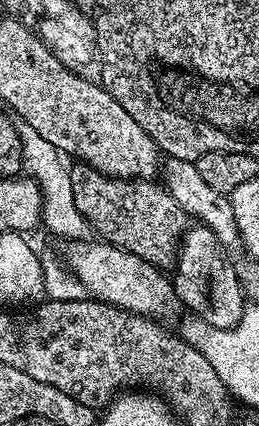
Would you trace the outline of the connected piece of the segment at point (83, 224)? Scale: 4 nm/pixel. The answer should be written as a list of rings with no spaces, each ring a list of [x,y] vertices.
[[[20,122],[18,129],[20,130],[20,140],[23,147],[23,173],[29,179],[37,182],[41,188],[43,227],[47,227],[56,236],[68,238],[67,241],[70,242],[89,239],[92,229],[87,220],[80,214],[80,210],[76,207],[72,193],[70,168],[67,164],[64,164],[65,159],[61,156],[58,148],[52,146],[50,142],[45,141],[27,123]]]

